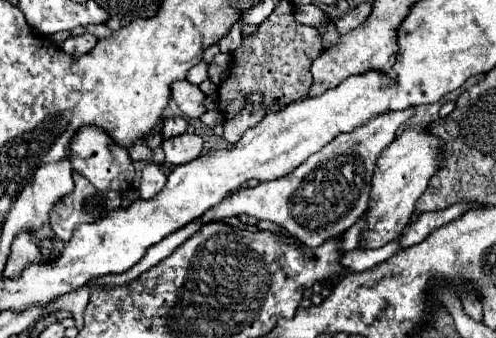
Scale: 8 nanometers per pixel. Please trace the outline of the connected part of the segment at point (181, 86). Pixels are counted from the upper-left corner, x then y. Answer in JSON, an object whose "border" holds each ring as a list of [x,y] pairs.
{"border":[[[175,81],[175,85],[171,85],[171,97],[185,117],[201,117],[205,111],[203,91],[189,81]]]}

